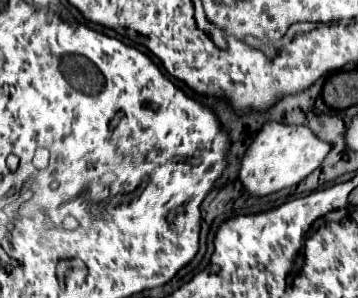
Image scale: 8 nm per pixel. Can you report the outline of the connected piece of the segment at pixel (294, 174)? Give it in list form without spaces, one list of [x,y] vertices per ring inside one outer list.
[[[266,122],[256,134],[254,142],[246,148],[240,168],[240,180],[244,188],[254,196],[266,196],[284,188],[300,184],[308,174],[312,174],[324,160],[322,142],[312,134],[308,126]]]

